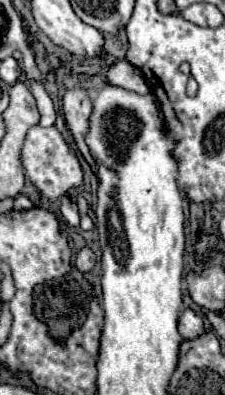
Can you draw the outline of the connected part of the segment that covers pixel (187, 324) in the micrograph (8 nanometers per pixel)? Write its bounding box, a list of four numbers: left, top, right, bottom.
[179,310,205,340]

